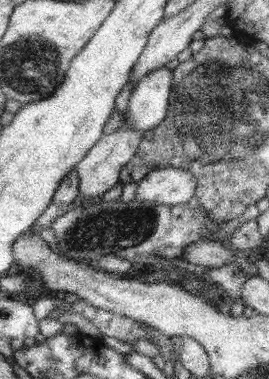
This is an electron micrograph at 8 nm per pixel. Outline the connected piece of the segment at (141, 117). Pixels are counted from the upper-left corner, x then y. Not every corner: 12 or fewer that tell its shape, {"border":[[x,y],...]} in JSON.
{"border":[[155,70],[130,97],[127,123],[141,135],[170,113],[174,70]]}

